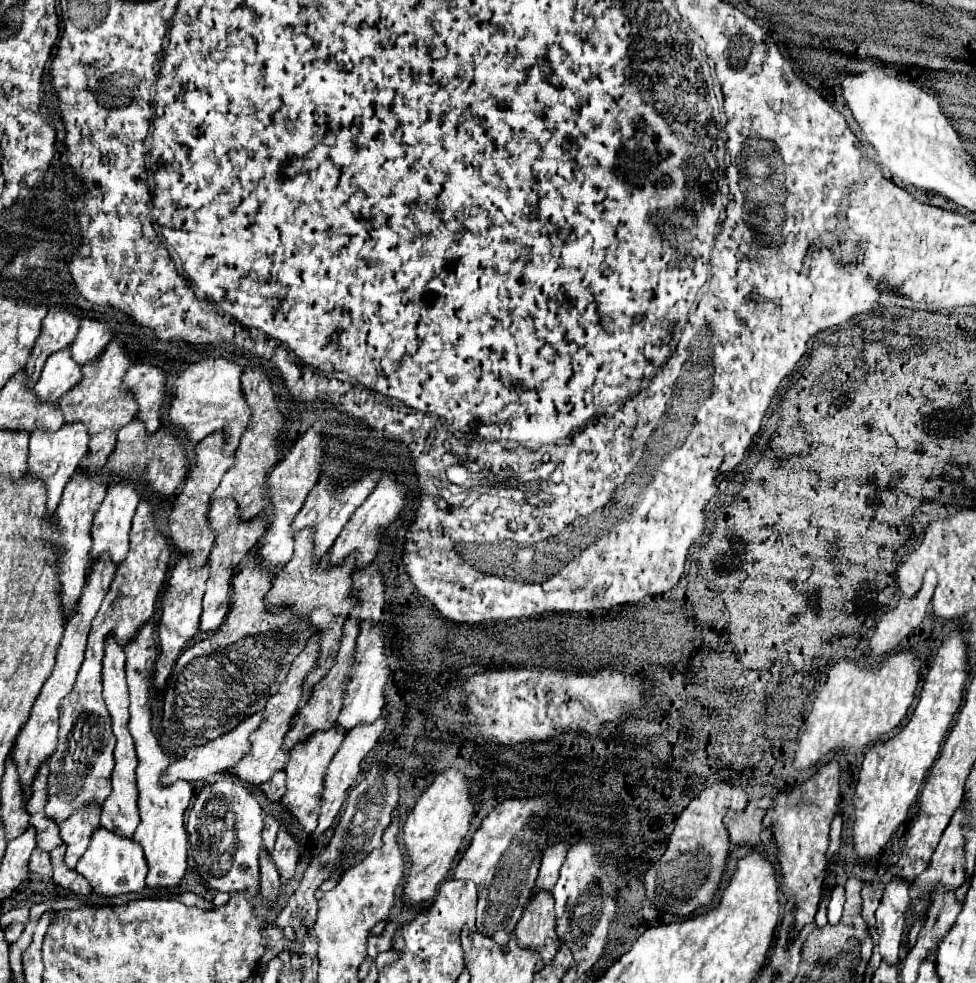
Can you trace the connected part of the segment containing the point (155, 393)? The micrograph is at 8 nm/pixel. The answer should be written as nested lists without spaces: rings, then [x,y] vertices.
[[[133,364],[123,376],[123,388],[133,392],[137,402],[137,418],[145,424],[145,432],[153,434],[161,426],[161,410],[167,400],[163,392],[165,374],[151,364]]]

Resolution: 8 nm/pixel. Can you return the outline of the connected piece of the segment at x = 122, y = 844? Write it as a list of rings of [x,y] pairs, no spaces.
[[[101,828],[95,830],[89,850],[81,856],[75,870],[81,876],[85,876],[85,880],[91,884],[95,894],[105,898],[133,894],[145,888],[147,866],[145,866],[145,856],[141,854],[141,848],[129,838],[117,838],[117,834],[109,834],[109,830],[101,830]]]

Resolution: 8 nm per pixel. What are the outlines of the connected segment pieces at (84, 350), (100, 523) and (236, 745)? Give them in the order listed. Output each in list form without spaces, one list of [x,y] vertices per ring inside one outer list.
[[[85,318],[79,326],[79,332],[75,340],[71,342],[71,358],[79,364],[85,366],[89,362],[97,362],[97,358],[103,354],[105,346],[111,342],[113,332],[97,320]]]
[[[121,482],[121,484],[115,484],[107,490],[107,496],[101,502],[101,508],[99,508],[99,512],[93,520],[93,530],[91,530],[93,546],[91,546],[91,552],[89,552],[91,564],[95,564],[101,556],[109,556],[111,562],[115,566],[119,566],[127,558],[129,528],[131,528],[131,518],[137,510],[137,504],[139,504],[139,492],[131,482]]]
[[[253,714],[249,718],[245,718],[245,722],[241,722],[237,728],[233,728],[229,734],[225,736],[219,736],[217,740],[213,742],[207,742],[205,746],[199,746],[199,748],[191,748],[187,752],[187,756],[175,760],[161,776],[161,786],[171,786],[173,782],[177,780],[185,780],[185,782],[203,782],[207,780],[211,774],[215,772],[223,772],[227,770],[229,766],[235,766],[241,756],[245,756],[245,750],[249,750],[249,736],[253,730],[257,730],[257,726],[261,724],[261,714]]]

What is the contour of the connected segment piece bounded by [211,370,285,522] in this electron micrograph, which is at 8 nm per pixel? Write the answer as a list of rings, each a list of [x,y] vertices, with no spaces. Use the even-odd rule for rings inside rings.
[[[245,370],[241,376],[241,390],[243,396],[251,408],[251,418],[245,434],[241,436],[241,444],[235,452],[235,464],[229,468],[229,472],[223,476],[217,490],[211,494],[211,502],[219,498],[233,498],[237,502],[237,516],[239,520],[247,522],[255,516],[259,516],[265,510],[265,502],[261,502],[261,486],[265,484],[265,478],[269,476],[269,470],[277,464],[277,436],[279,428],[283,426],[283,416],[277,410],[277,400],[271,394],[271,382],[261,370]]]

